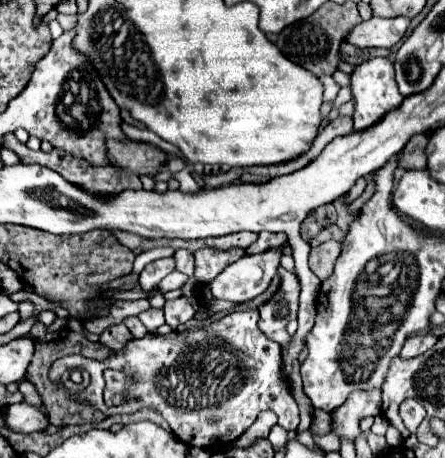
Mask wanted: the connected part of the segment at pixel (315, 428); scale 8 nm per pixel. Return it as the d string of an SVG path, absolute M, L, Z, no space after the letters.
M314 408L312 410L312 426L310 426L310 434L312 436L324 436L330 432L330 414L324 410Z

